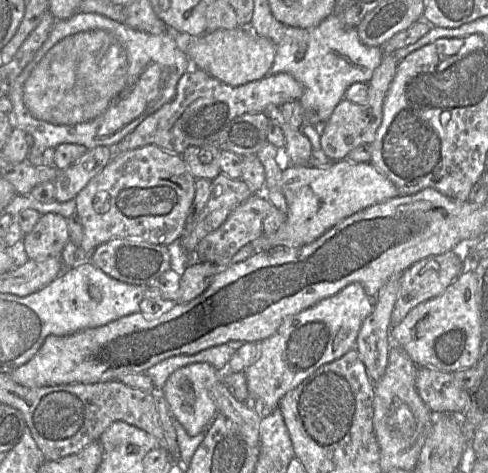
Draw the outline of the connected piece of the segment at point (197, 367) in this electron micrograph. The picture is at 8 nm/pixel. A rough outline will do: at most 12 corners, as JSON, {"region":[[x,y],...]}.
{"region":[[209,363],[175,370],[161,395],[188,435],[218,410],[211,389],[222,373]]}

